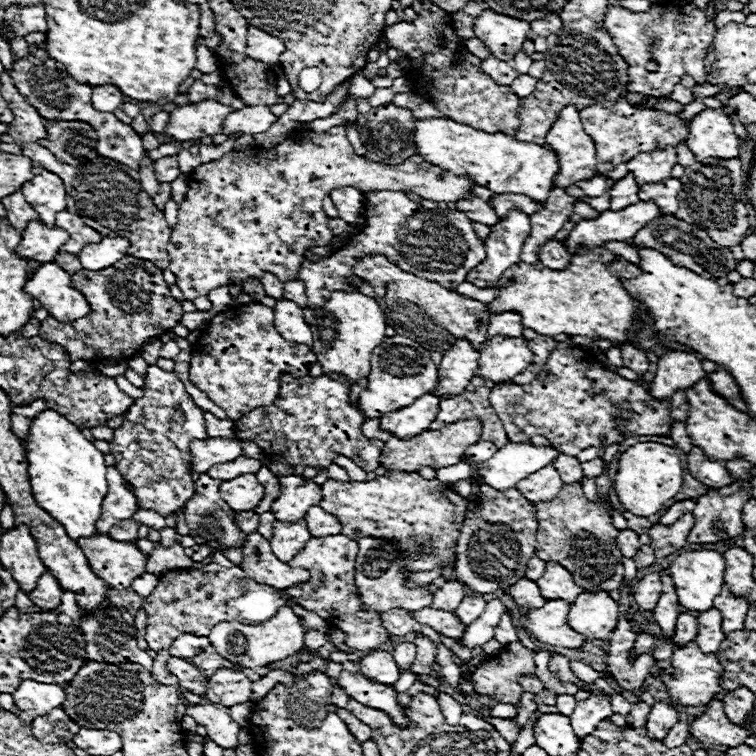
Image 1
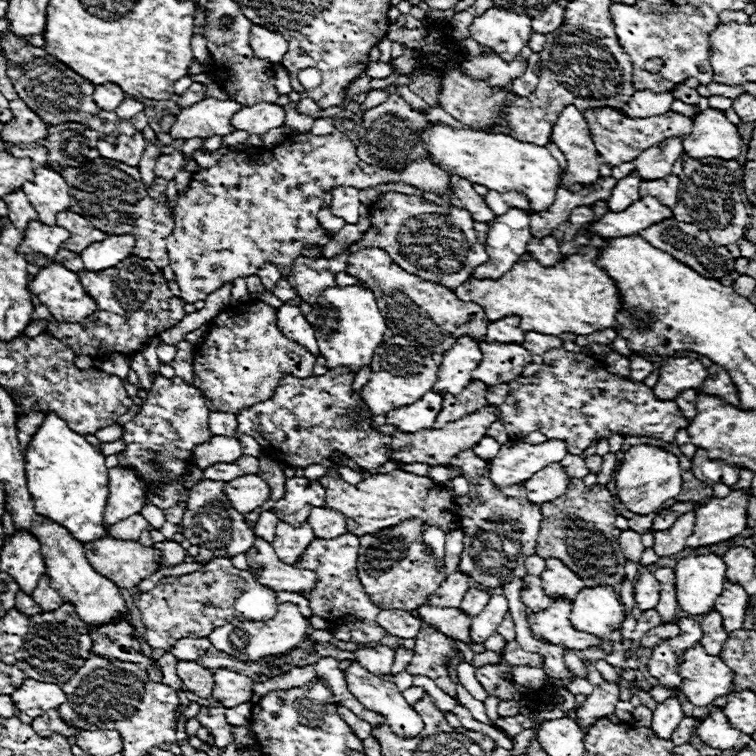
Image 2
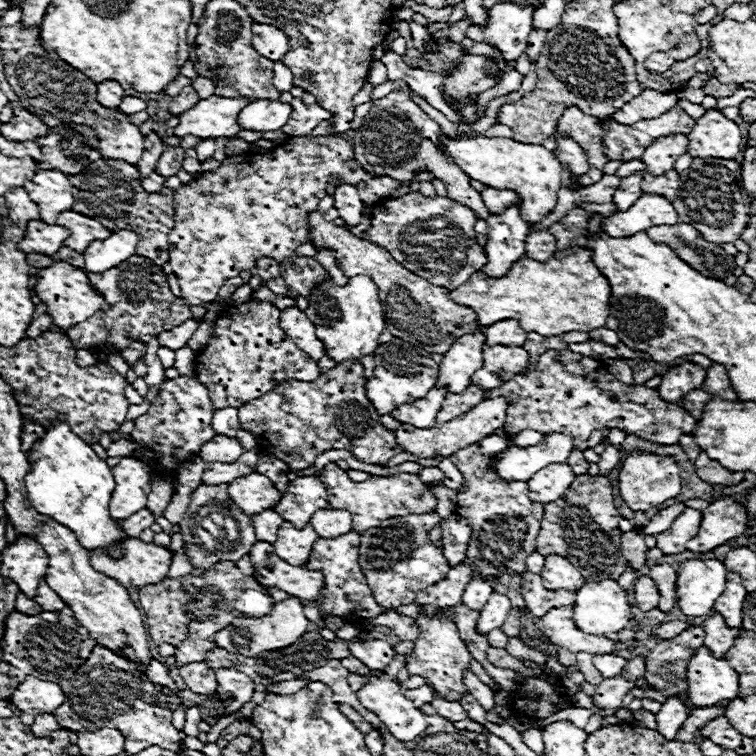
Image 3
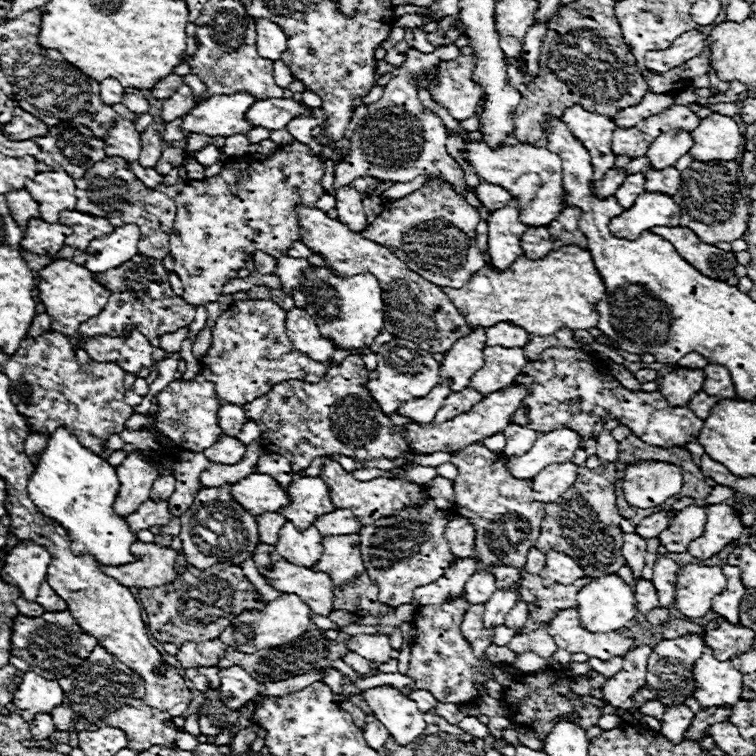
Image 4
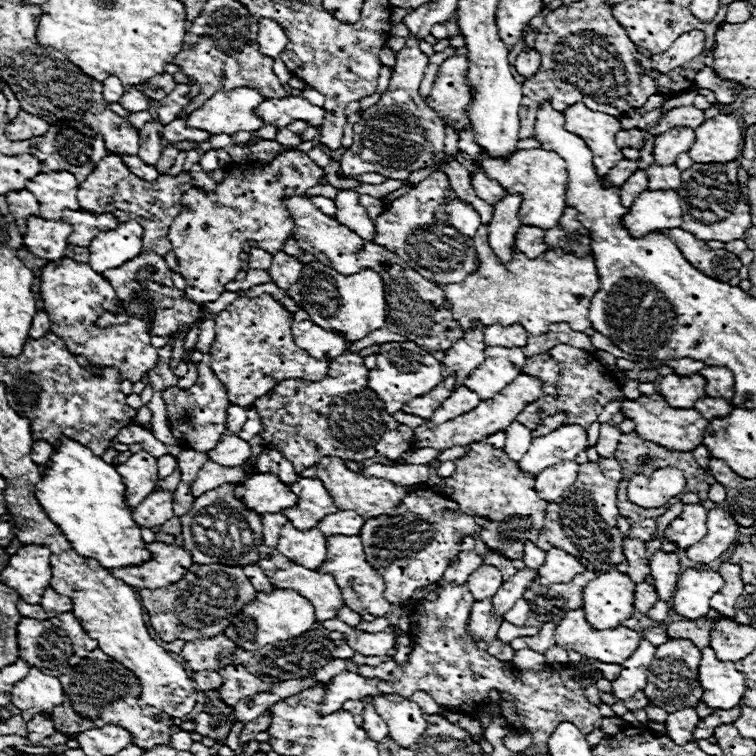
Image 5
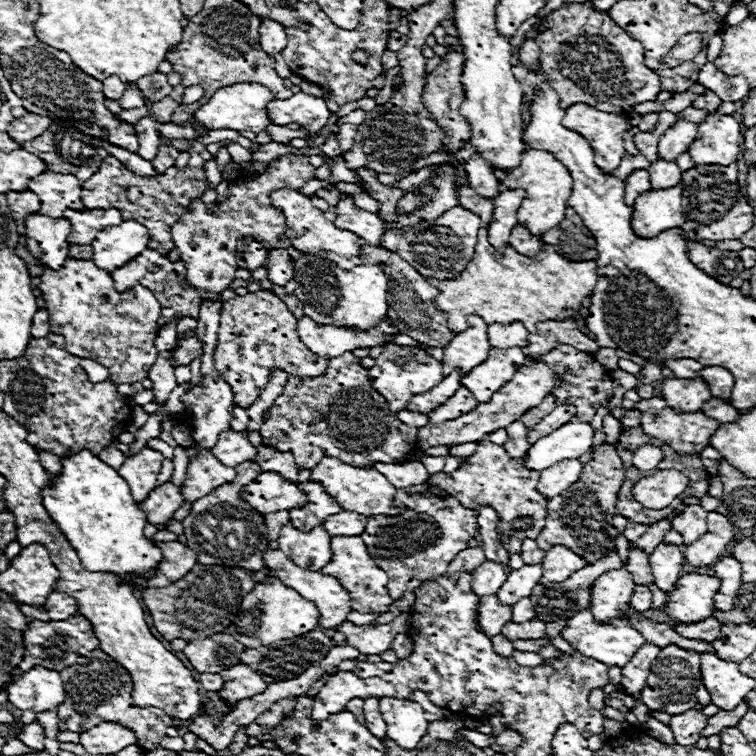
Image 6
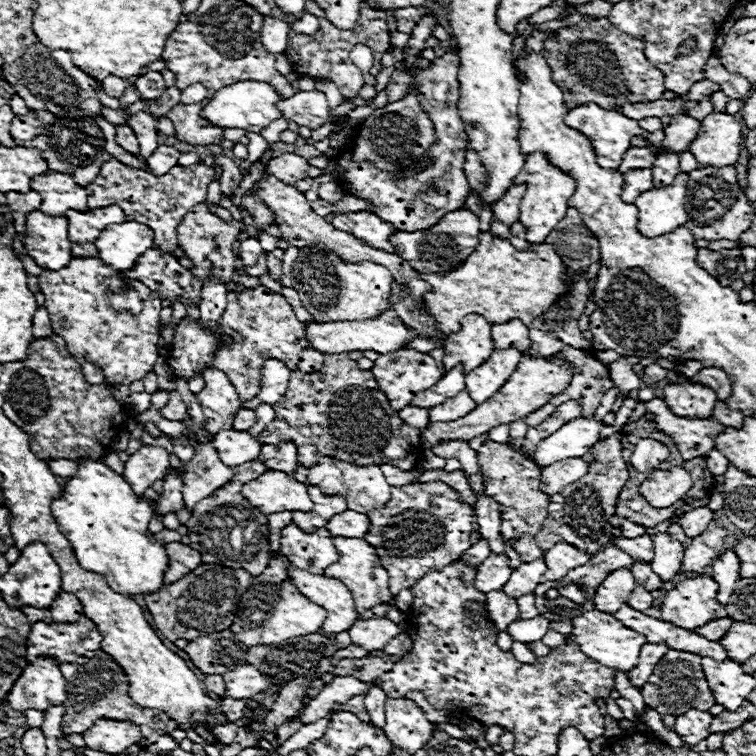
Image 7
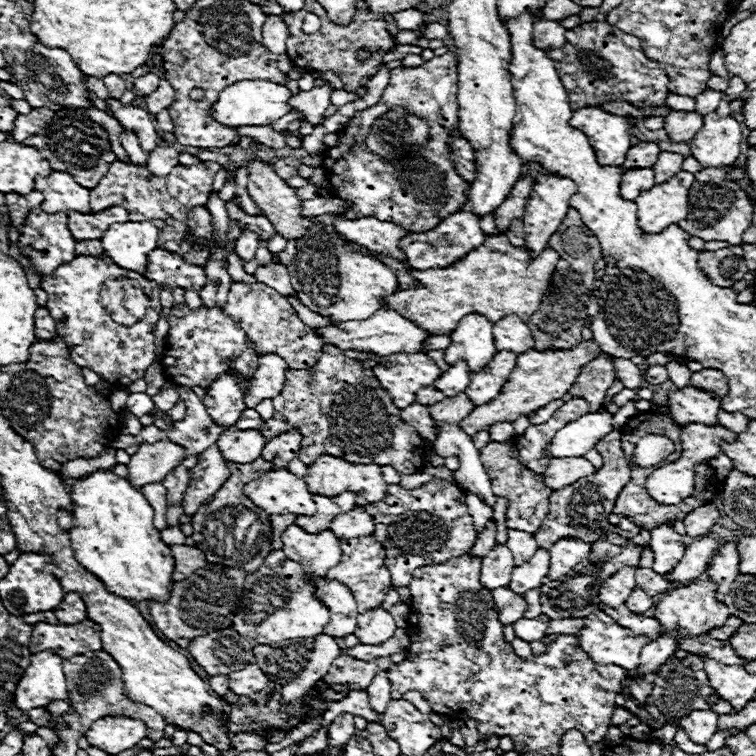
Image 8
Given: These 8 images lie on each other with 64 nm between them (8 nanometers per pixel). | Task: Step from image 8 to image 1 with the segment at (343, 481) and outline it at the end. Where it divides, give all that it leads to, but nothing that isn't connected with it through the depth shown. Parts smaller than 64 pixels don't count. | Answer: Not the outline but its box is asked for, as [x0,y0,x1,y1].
[320,472,466,580]

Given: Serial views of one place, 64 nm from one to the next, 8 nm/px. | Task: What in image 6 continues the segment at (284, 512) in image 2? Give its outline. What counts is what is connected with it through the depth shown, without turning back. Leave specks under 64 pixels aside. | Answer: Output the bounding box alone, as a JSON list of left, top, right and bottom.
[290,482,342,532]

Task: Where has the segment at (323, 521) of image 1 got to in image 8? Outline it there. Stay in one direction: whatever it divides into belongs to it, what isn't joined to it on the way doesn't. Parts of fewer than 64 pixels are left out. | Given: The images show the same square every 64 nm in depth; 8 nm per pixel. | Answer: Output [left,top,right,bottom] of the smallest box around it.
[330,508,374,538]

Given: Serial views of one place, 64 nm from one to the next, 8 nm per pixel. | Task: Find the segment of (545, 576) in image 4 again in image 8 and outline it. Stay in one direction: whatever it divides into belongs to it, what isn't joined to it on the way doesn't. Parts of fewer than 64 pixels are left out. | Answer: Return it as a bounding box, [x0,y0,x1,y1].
[550,540,590,576]

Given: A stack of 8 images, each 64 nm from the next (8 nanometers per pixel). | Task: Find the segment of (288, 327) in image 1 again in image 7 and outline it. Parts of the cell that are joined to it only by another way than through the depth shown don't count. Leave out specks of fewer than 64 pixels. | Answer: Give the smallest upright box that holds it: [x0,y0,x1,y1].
[306,310,414,354]

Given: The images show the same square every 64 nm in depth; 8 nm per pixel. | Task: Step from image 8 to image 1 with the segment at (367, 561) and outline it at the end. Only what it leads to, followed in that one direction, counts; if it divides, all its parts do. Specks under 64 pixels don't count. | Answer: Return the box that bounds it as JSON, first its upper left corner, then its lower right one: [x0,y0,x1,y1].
[284,534,390,653]

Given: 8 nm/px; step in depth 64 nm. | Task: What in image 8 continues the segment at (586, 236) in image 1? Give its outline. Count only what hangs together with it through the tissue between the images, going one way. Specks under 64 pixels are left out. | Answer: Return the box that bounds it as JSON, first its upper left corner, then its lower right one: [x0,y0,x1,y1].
[634,170,694,234]

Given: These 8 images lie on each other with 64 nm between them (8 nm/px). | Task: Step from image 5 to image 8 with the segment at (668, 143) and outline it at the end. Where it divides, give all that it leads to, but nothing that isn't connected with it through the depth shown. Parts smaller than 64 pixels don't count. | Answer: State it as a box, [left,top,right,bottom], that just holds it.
[664,112,704,142]

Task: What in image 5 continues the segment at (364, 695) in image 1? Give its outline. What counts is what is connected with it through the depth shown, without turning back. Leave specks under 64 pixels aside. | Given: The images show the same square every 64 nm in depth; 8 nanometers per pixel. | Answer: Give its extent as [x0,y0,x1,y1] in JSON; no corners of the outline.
[370,694,426,748]

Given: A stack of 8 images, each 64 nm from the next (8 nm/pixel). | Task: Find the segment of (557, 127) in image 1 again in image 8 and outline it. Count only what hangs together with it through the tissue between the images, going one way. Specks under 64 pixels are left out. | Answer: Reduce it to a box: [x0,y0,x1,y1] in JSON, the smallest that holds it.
[570,106,654,166]

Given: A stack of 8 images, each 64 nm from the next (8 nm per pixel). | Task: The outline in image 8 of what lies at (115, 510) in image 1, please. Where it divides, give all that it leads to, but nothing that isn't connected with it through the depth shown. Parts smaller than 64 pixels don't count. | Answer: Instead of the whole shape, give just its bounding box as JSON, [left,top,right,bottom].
[128,440,184,488]

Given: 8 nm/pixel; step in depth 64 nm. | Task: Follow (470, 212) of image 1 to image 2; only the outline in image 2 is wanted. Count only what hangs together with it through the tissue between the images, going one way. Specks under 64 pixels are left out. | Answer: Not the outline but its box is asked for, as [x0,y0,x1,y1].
[450,176,496,224]

